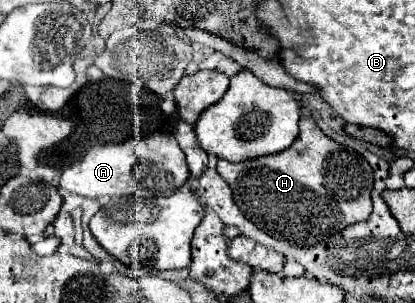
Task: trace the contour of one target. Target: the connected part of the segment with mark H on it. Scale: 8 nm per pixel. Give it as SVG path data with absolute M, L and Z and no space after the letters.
M305 116L299 122L299 136L295 144L291 144L287 150L269 154L269 156L259 156L253 160L245 162L227 162L221 160L217 162L217 172L221 178L231 186L233 198L241 212L253 222L259 224L261 230L269 232L271 236L279 240L287 240L293 244L317 244L329 238L331 234L343 230L349 224L363 222L371 214L371 190L373 190L373 168L369 162L357 154L351 148L341 146L339 142L331 140L321 132L313 116Z

